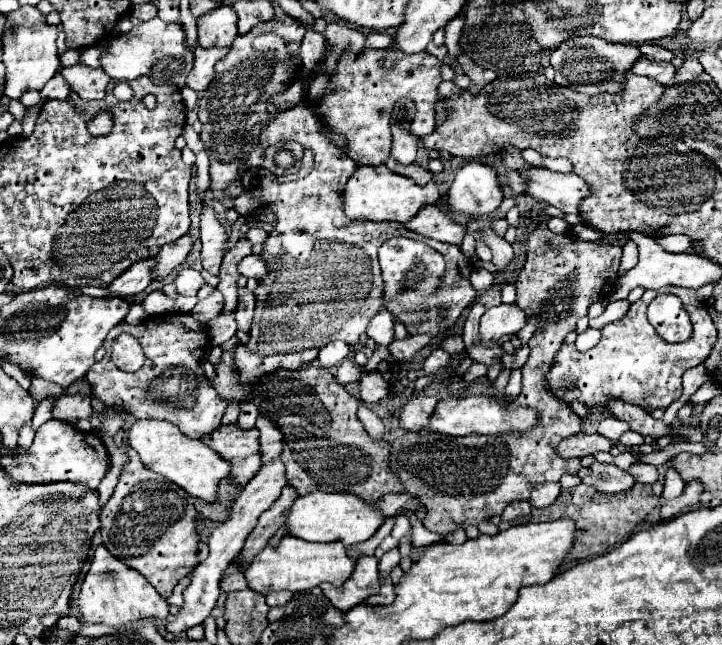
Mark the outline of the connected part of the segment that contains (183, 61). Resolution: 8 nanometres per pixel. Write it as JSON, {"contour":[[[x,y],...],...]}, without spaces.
{"contour":[[[158,17],[138,23],[128,33],[108,37],[100,45],[104,47],[100,67],[116,81],[130,81],[146,75],[152,79],[152,83],[172,81],[176,87],[184,87],[194,63],[194,53],[184,45],[182,27],[178,23],[164,23]]]}

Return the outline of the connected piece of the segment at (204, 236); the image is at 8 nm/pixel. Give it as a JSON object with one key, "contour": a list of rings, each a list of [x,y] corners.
{"contour":[[[204,207],[200,213],[200,241],[202,241],[202,267],[208,273],[218,275],[220,261],[224,259],[226,253],[228,233],[212,207]]]}

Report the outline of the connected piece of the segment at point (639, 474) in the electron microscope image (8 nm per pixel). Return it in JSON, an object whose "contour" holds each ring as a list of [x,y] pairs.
{"contour":[[[636,461],[628,473],[638,481],[638,483],[656,483],[658,481],[658,471],[654,465],[648,465],[648,463],[640,463]]]}

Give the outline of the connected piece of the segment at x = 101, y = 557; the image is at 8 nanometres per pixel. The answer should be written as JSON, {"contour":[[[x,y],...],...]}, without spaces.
{"contour":[[[100,545],[96,547],[92,569],[88,571],[82,583],[78,609],[86,623],[102,623],[102,625],[118,627],[144,617],[156,617],[162,621],[168,617],[170,607],[166,599],[160,597],[156,589],[138,571],[132,571],[130,567],[126,567],[120,559],[112,557],[112,553],[104,545]]]}

